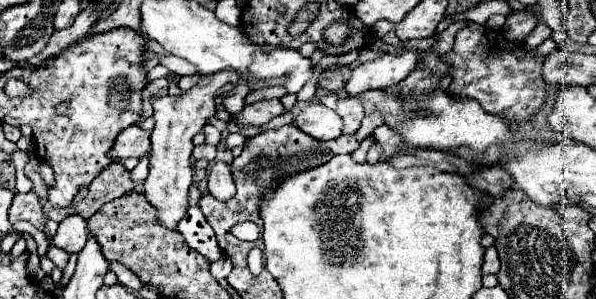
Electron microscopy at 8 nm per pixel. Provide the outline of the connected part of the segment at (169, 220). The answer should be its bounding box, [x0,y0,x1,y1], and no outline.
[143,71,237,229]

